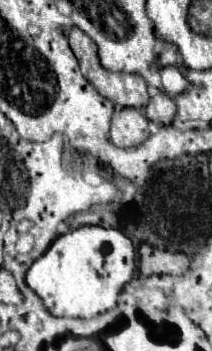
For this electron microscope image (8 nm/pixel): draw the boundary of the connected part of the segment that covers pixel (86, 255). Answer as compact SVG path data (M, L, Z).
M78 227L72 233L58 237L50 249L34 261L26 275L26 283L44 301L54 317L92 319L116 307L116 297L134 275L132 241L118 229Z

